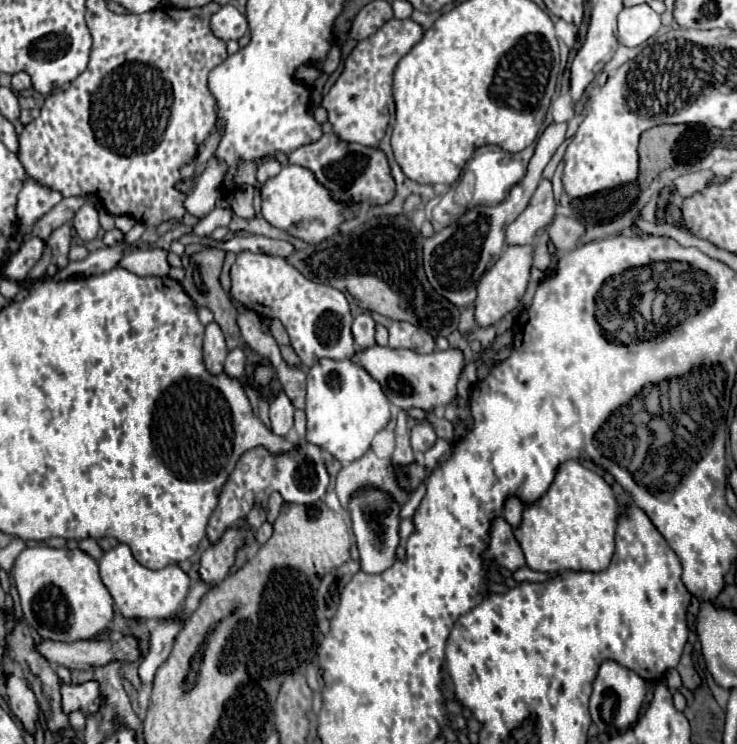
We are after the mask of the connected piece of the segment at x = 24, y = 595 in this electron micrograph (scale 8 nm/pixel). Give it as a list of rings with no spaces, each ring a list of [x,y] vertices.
[[[27,546],[13,564],[21,610],[29,626],[47,640],[89,640],[113,620],[113,598],[99,578],[97,562],[79,548]]]

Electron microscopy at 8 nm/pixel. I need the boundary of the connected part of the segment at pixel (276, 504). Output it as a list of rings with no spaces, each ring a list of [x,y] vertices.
[[[273,492],[273,496],[269,496],[269,504],[267,504],[267,522],[271,522],[271,524],[275,522],[279,510],[281,510],[281,504],[283,504],[281,494]]]

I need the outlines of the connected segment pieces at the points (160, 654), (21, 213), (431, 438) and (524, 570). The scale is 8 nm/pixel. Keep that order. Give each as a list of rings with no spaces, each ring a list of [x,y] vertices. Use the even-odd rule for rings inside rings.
[[[169,618],[165,622],[159,622],[157,628],[151,632],[149,654],[143,658],[139,666],[139,678],[143,686],[151,686],[153,676],[157,668],[167,660],[173,646],[173,636],[177,636],[179,630],[181,630],[181,622],[177,618]]]
[[[25,178],[23,182],[23,190],[19,192],[19,200],[17,200],[17,220],[19,220],[19,230],[21,234],[29,234],[33,224],[47,214],[63,196],[55,190],[51,190],[49,186],[43,186],[41,182],[33,180],[33,178]]]
[[[417,422],[411,430],[411,446],[413,446],[413,452],[417,454],[423,454],[427,452],[429,448],[433,448],[437,436],[433,432],[433,428],[429,424],[423,424],[423,422]]]
[[[521,566],[521,568],[517,568],[515,572],[513,572],[513,578],[517,580],[517,582],[543,582],[543,580],[547,580],[547,578],[551,578],[549,574],[543,574],[543,572],[533,572],[531,568],[527,568],[527,566]]]

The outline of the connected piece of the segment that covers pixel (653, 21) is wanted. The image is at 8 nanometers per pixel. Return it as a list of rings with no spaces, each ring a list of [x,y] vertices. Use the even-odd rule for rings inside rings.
[[[649,4],[623,8],[619,14],[619,42],[635,48],[649,40],[661,28],[661,16]]]

